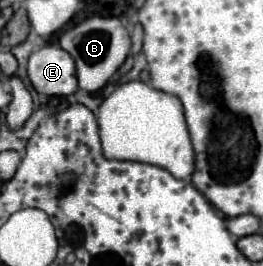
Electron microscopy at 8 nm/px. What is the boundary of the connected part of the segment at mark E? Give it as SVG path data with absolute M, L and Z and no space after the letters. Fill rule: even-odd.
M47 43L29 57L29 79L39 93L67 97L79 91L73 57L57 43Z

